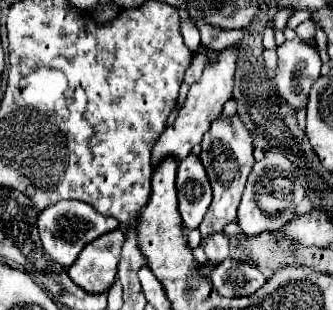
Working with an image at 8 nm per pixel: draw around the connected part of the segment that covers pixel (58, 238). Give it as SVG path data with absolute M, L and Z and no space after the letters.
M61 200L61 202L57 202L57 204L53 204L41 212L41 218L37 218L37 226L39 226L39 236L41 236L45 252L55 262L69 268L77 260L79 252L89 242L115 230L119 226L119 222L117 222L117 218L97 214L97 210L93 210L89 204L85 204L81 200Z

